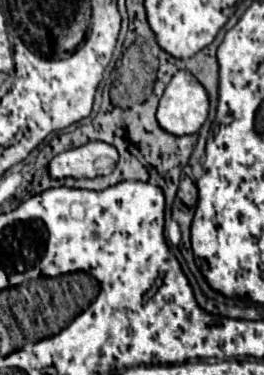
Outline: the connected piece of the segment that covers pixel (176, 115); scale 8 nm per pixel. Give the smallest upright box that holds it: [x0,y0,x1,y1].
[158,70,208,134]

